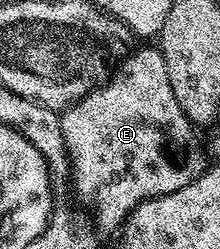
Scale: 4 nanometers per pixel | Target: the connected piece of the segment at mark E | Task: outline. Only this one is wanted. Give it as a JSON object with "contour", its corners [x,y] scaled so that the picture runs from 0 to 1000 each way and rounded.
{"contour":[[[727,189],[641,193],[627,209],[591,205],[582,221],[545,245],[550,277],[532,293],[518,285],[455,345],[423,357],[418,369],[373,386],[345,418],[314,422],[273,454],[277,490],[277,566],[291,578],[291,622],[314,622],[314,675],[332,687],[332,771],[368,799],[368,819],[386,835],[423,847],[423,867],[441,880],[441,900],[477,932],[527,936],[568,896],[568,880],[623,839],[627,819],[700,787],[745,787],[759,771],[786,771],[818,755],[827,739],[859,735],[882,703],[877,659],[895,643],[895,610],[877,590],[895,578],[895,546],[882,502],[832,458],[814,410],[795,410],[795,369],[777,361],[777,329],[759,313],[759,257],[741,249],[741,217]]]}

